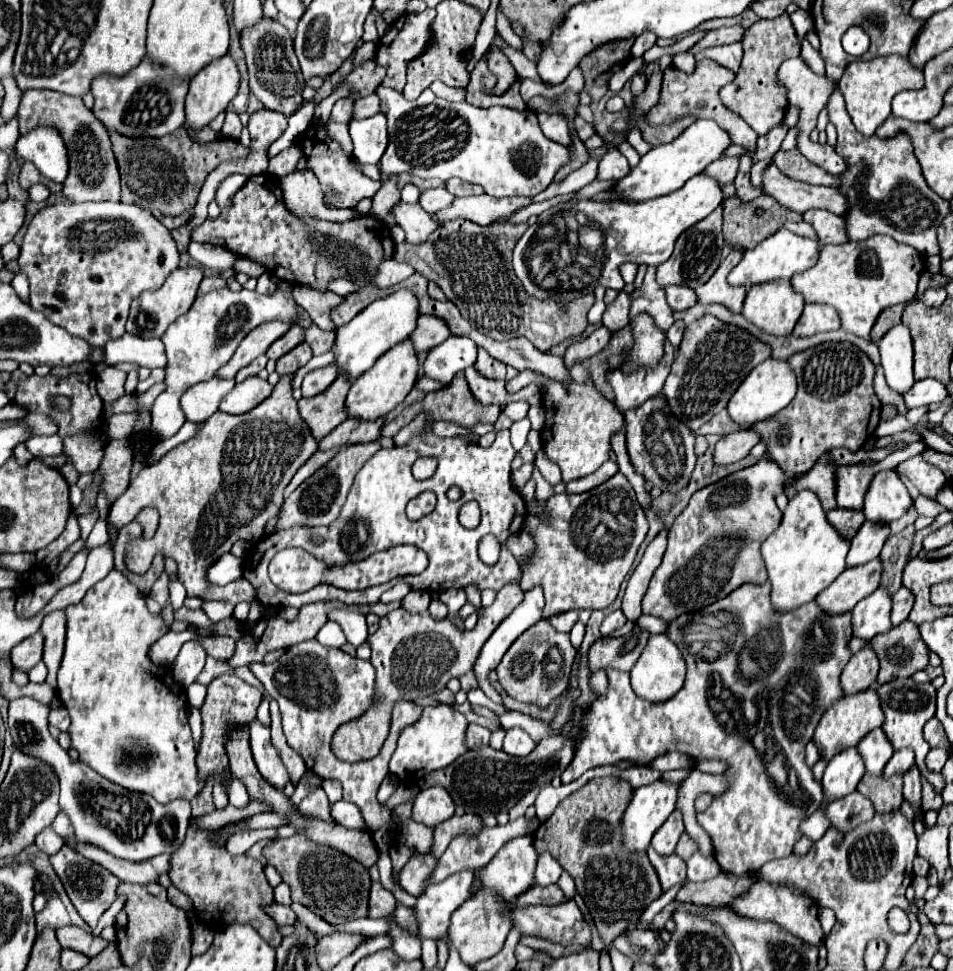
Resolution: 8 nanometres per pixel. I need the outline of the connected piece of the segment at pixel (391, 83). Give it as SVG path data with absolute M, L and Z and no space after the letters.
M426 9L422 13L404 13L400 19L396 19L388 33L380 39L380 47L378 47L378 63L386 69L386 77L382 81L382 85L392 87L402 91L406 85L406 67L412 59L418 59L428 45L432 43L432 31L430 25L436 17L436 9Z

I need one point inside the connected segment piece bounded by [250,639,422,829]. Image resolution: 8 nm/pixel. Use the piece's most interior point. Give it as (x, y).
(318, 688)

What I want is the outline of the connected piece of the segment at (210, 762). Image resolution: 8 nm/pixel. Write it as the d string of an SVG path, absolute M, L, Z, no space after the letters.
M220 675L208 685L208 695L202 705L202 741L200 741L200 751L196 757L198 771L202 773L204 779L212 773L218 781L222 781L220 779L222 765L228 765L226 749L224 749L224 741L228 737L228 731L232 727L248 725L250 721L254 721L260 699L262 699L262 693L256 687L248 685L246 681L238 679L236 675Z

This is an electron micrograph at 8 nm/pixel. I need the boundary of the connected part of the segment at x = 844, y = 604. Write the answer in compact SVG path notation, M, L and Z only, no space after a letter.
M874 559L858 567L848 567L830 587L826 587L816 597L816 603L830 615L850 611L860 599L868 597L872 591L878 589L880 575L882 575L880 559Z

